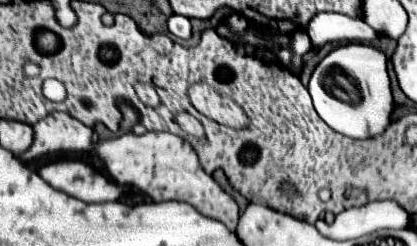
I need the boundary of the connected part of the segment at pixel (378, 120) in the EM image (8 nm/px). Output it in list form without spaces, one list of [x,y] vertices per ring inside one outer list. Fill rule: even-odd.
[[[347,43],[333,49],[313,71],[307,85],[317,115],[337,133],[351,139],[377,137],[391,123],[393,97],[383,51],[365,43]]]

